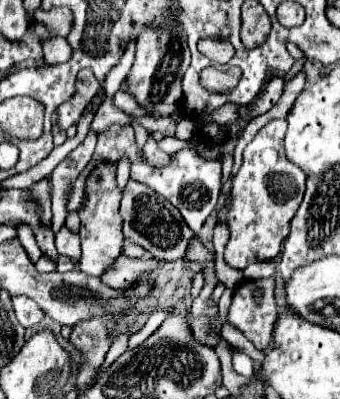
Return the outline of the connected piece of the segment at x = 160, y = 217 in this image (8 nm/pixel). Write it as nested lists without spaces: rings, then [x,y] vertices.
[[[128,181],[124,193],[122,193],[122,205],[120,215],[124,217],[124,235],[128,241],[134,241],[142,245],[150,255],[162,259],[162,261],[176,261],[182,259],[188,247],[188,241],[192,239],[194,231],[184,223],[180,211],[168,203],[168,199],[160,199],[156,191],[152,191],[146,185]]]

